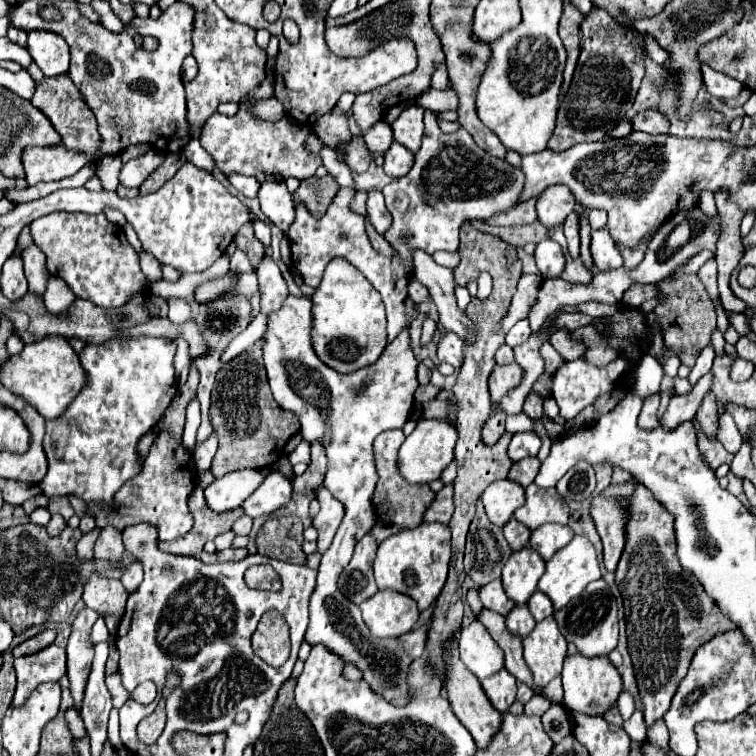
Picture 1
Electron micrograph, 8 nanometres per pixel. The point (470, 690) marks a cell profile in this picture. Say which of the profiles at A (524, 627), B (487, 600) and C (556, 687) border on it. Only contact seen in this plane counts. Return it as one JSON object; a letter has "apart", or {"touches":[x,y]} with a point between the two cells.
{"A":"apart","B":"apart","C":"apart"}

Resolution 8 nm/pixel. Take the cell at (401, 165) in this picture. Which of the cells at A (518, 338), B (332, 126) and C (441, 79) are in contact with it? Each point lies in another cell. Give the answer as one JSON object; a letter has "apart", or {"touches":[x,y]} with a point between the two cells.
{"A":"apart","B":"apart","C":"apart"}

